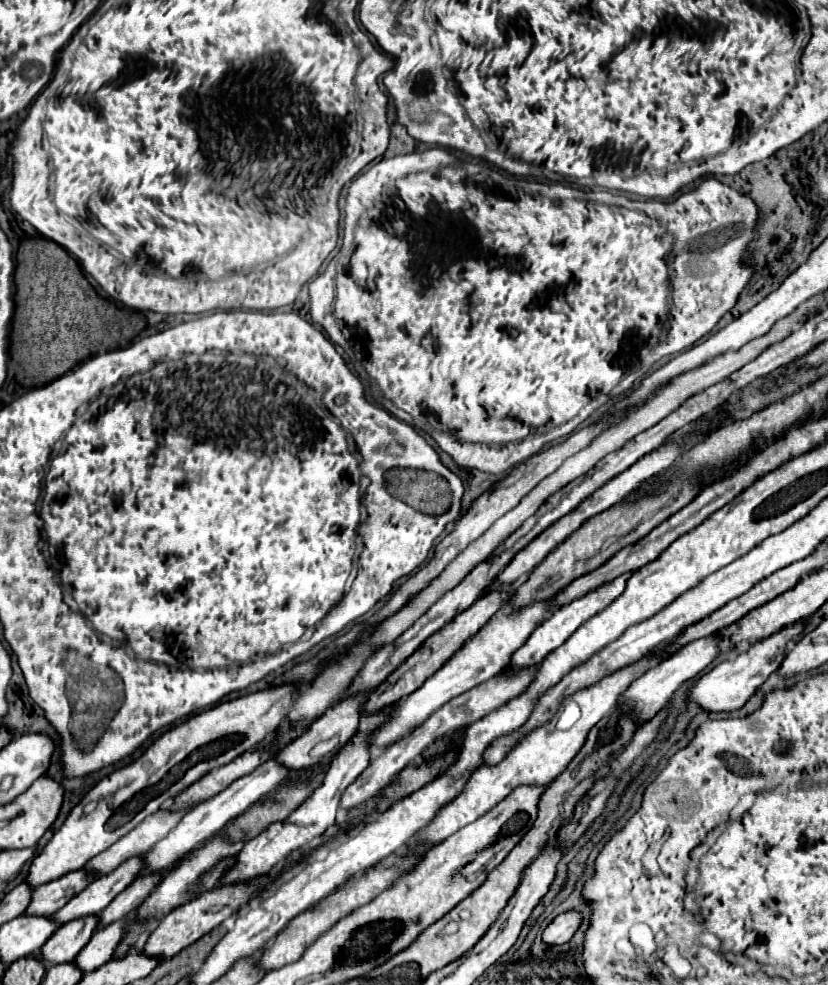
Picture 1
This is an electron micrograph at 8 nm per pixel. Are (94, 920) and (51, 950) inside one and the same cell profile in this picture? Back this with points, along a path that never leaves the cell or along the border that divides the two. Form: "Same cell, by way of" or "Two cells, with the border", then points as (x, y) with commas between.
Same cell, by way of (74, 944), (53, 943)

